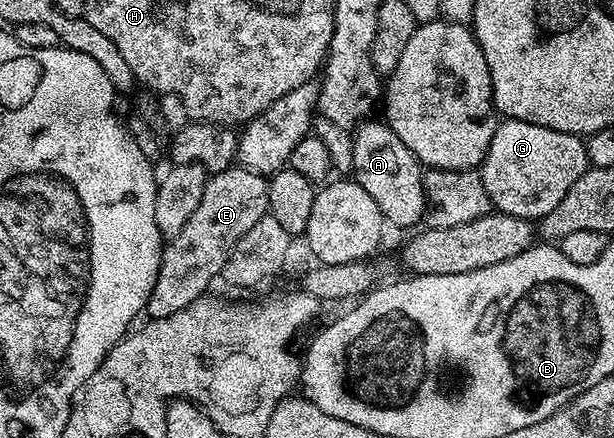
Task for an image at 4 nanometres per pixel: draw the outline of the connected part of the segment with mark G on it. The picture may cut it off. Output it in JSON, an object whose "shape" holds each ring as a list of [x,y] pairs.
{"shape":[[[519,119],[499,122],[492,137],[492,145],[488,145],[488,153],[480,168],[484,189],[493,210],[531,221],[543,219],[552,213],[552,209],[560,205],[564,193],[568,193],[568,189],[580,181],[587,169],[583,136],[544,129]]]}

